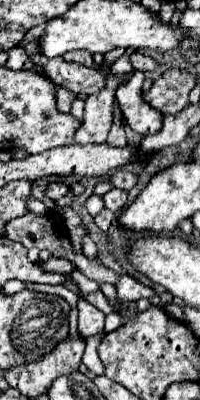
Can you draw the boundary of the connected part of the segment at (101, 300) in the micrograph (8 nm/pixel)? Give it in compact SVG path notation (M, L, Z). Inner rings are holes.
M97 291L97 293L93 293L93 295L89 295L89 297L85 297L87 301L91 301L101 313L105 313L105 315L109 315L109 313L113 313L115 309L109 305L109 301L107 301L107 297L101 293L101 291Z

